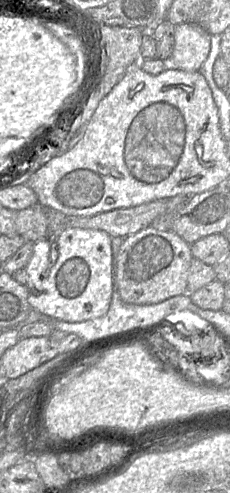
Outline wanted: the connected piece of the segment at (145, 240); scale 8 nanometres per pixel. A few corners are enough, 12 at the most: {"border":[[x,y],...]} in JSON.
{"border":[[148,226],[123,239],[114,284],[125,303],[187,293],[191,245]]}

